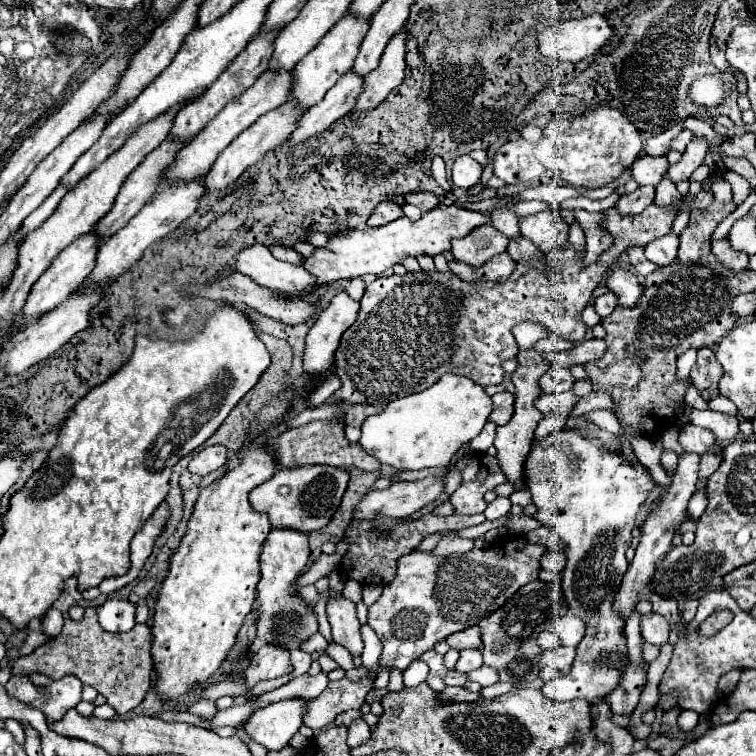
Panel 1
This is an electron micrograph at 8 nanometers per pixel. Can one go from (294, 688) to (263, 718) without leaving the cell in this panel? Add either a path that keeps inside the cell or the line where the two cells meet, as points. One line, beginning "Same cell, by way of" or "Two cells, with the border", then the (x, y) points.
Two cells, with the border (259, 709), (268, 707), (270, 703), (278, 703), (282, 699), (305, 697), (305, 699), (309, 700)

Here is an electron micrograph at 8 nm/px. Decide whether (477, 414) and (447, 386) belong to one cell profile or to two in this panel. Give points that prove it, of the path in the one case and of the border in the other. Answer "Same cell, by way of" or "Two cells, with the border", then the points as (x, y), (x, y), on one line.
Same cell, by way of (459, 405)

